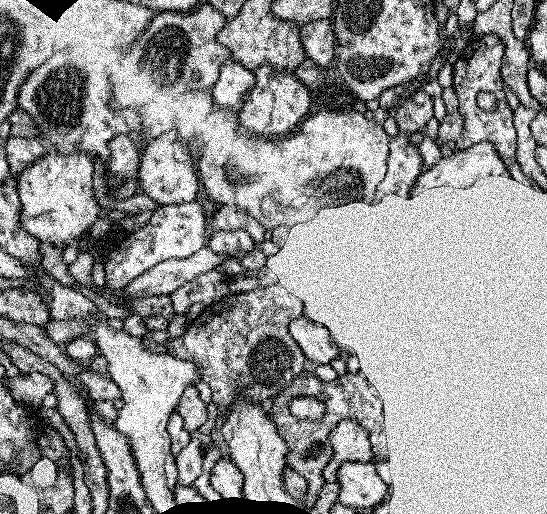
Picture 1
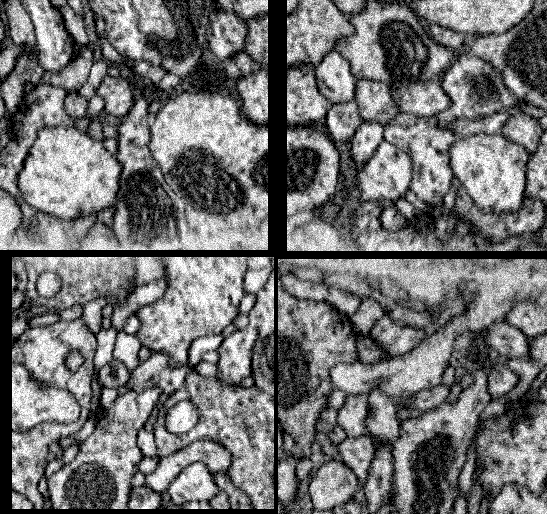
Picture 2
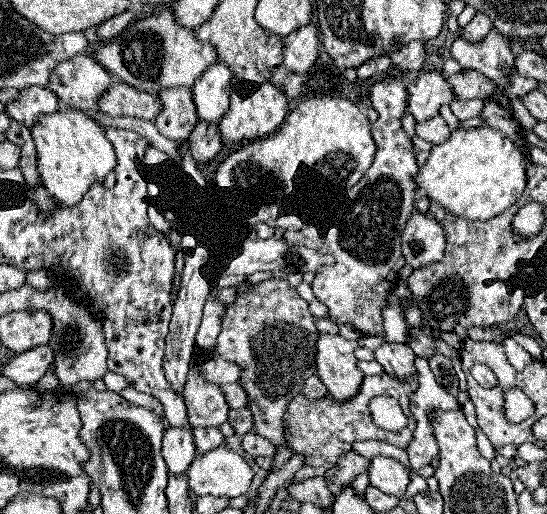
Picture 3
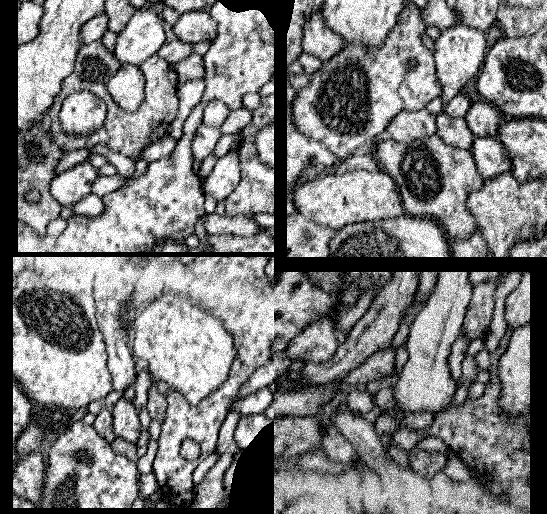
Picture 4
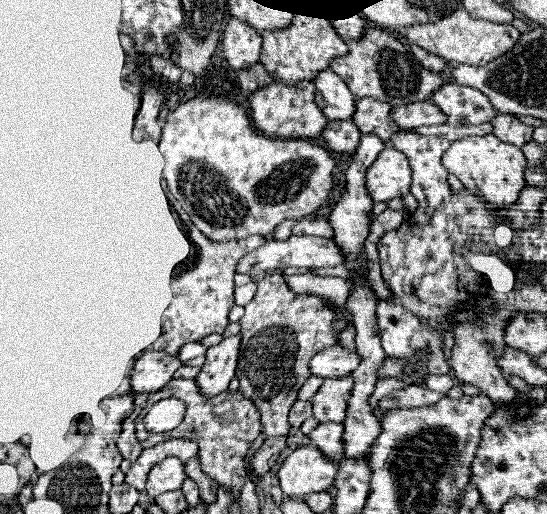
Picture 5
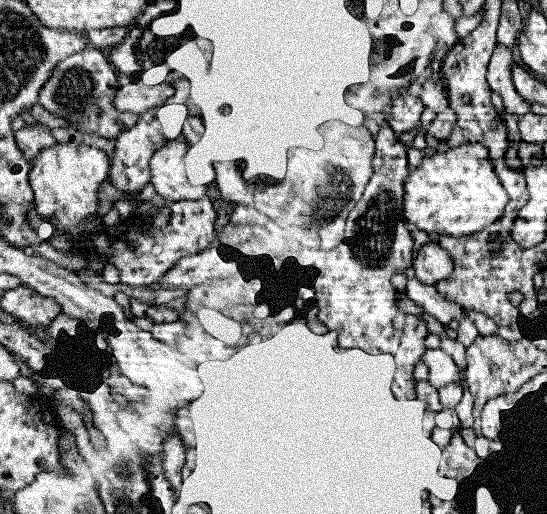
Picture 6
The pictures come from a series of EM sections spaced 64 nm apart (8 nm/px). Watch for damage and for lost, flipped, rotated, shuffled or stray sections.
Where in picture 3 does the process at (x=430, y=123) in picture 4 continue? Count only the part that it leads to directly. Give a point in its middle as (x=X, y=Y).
(x=123, y=100)

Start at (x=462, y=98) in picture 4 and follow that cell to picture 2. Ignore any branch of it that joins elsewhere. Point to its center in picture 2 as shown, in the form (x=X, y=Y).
(x=371, y=135)

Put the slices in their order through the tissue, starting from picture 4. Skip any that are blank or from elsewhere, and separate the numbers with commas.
4, 1, 6, 2, 5, 3

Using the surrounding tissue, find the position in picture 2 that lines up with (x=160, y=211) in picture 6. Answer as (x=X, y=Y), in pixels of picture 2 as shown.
(x=397, y=212)

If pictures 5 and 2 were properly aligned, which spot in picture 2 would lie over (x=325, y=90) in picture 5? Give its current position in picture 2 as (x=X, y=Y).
(x=332, y=76)

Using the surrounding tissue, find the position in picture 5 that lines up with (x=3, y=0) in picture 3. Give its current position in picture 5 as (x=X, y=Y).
(x=526, y=40)

